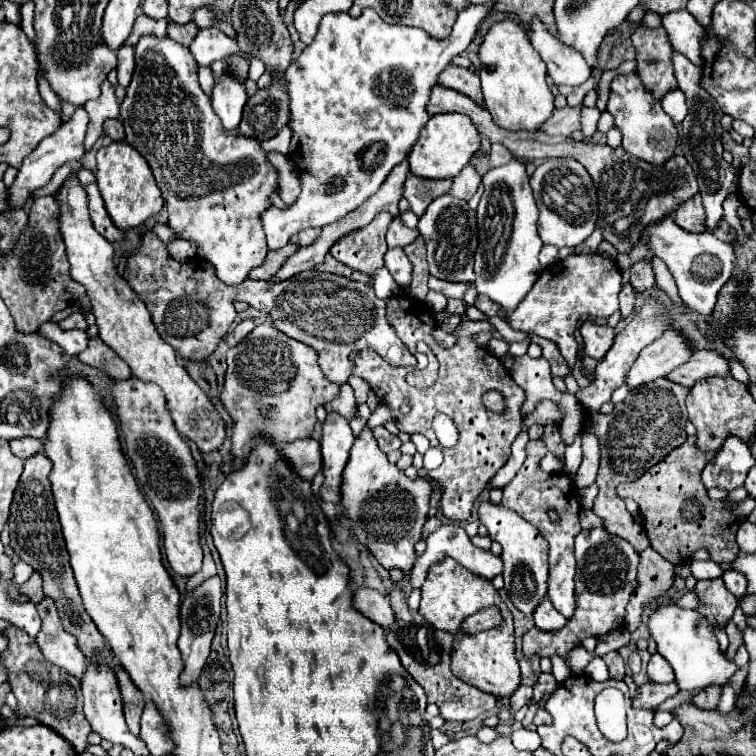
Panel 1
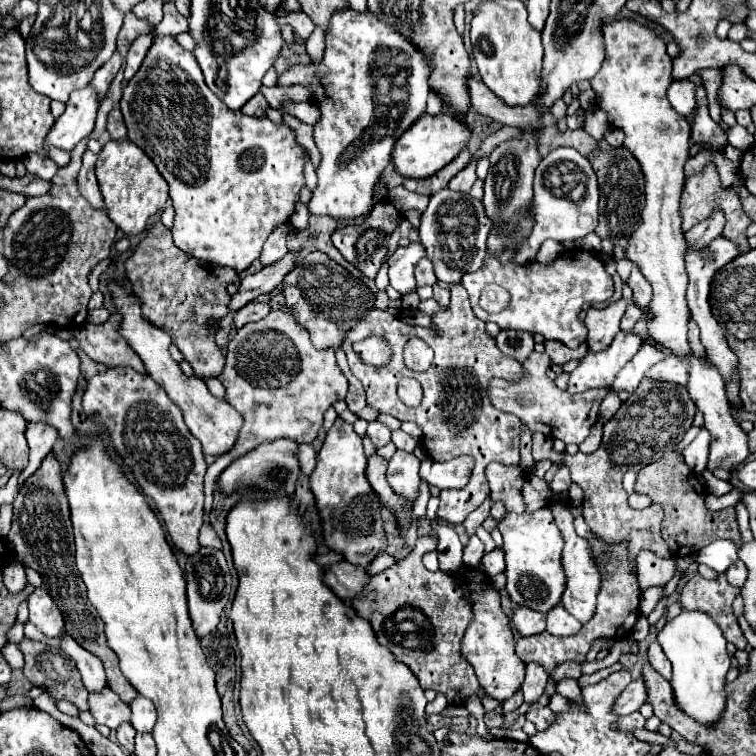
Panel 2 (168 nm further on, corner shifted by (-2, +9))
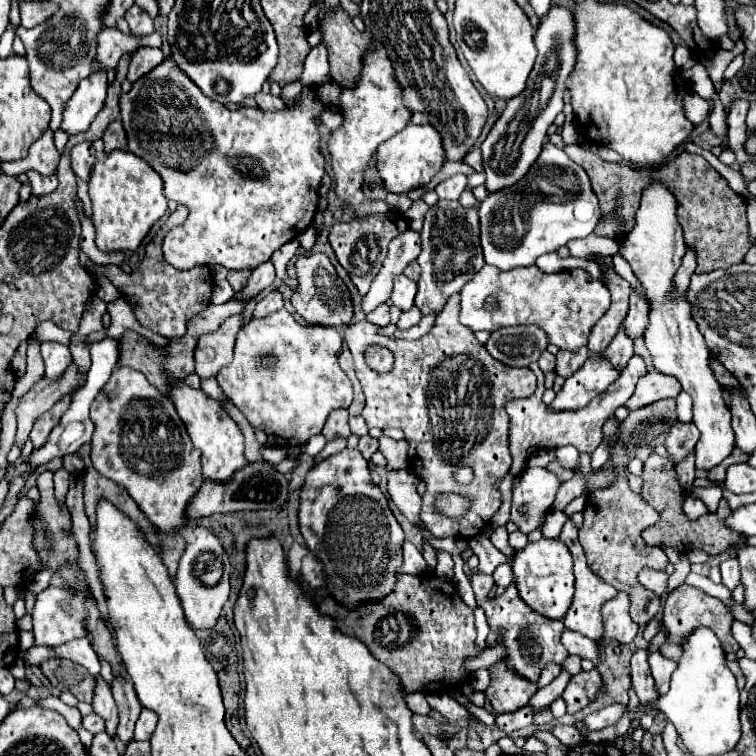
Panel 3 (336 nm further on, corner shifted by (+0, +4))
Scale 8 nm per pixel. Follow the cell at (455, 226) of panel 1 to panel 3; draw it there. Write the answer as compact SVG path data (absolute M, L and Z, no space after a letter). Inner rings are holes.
M439 200L429 208L421 230L421 254L417 258L421 266L421 278L417 280L415 306L423 316L439 314L445 302L461 292L461 288L485 266L483 250L479 244L477 208L463 208L457 200Z

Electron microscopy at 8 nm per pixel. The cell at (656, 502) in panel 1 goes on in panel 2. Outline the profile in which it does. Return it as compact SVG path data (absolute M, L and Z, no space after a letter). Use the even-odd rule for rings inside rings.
M677 451L667 453L659 461L643 467L637 473L635 491L649 495L653 503L659 503L663 507L665 517L663 517L661 535L663 535L665 543L669 545L669 549L675 557L695 555L703 547L707 547L711 541L717 541L717 539L729 539L737 547L743 545L739 525L737 525L735 507L727 507L727 509L721 509L721 511L711 511L705 505L705 497L707 497L705 487L701 487L699 479L687 467L681 453L677 453Z

